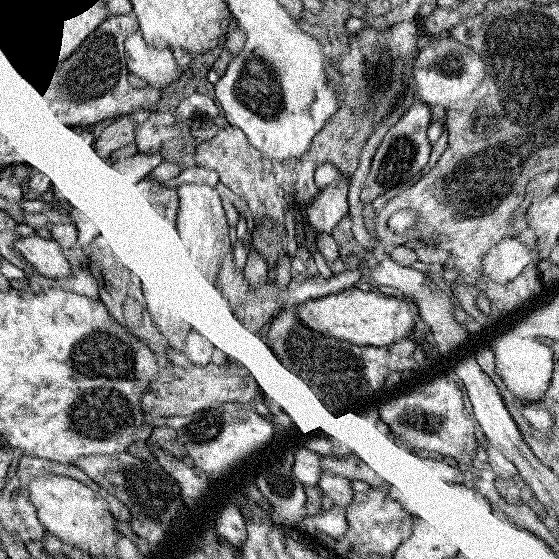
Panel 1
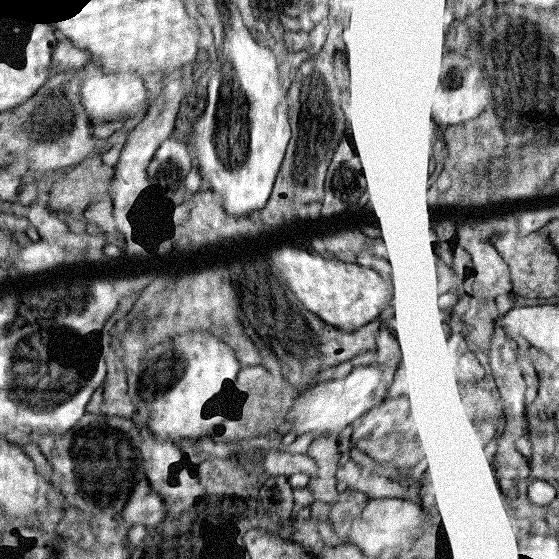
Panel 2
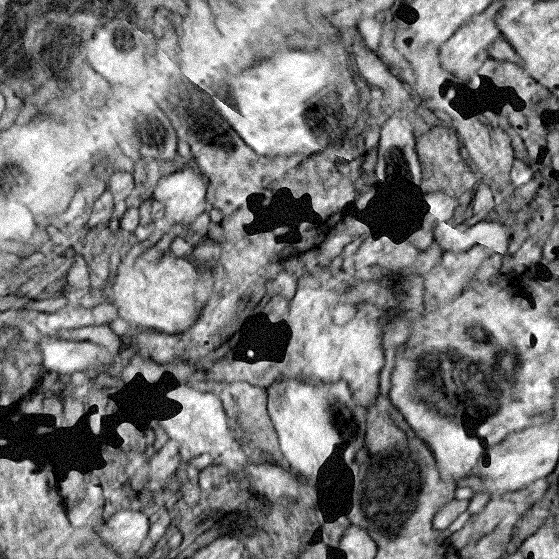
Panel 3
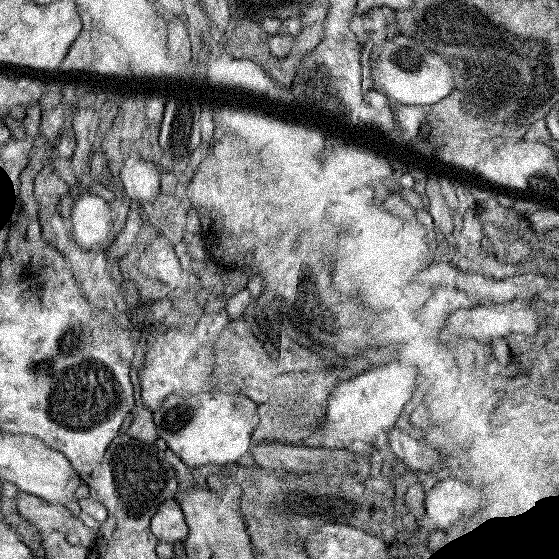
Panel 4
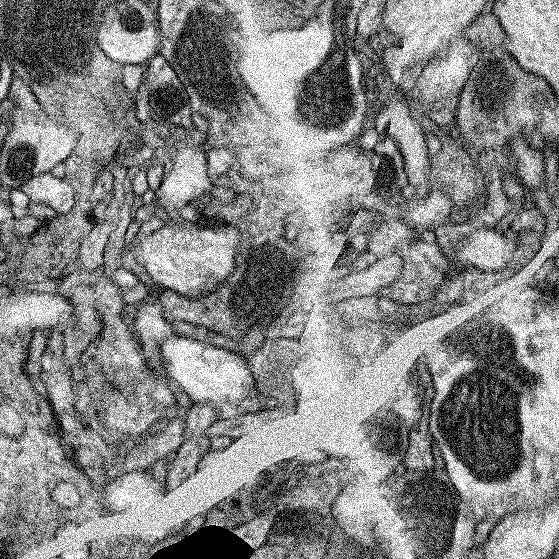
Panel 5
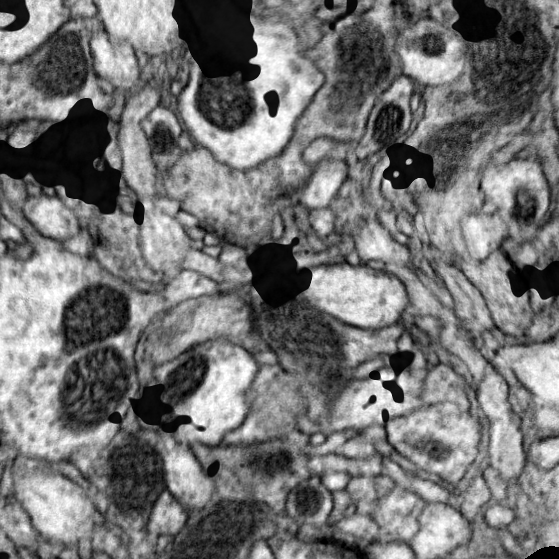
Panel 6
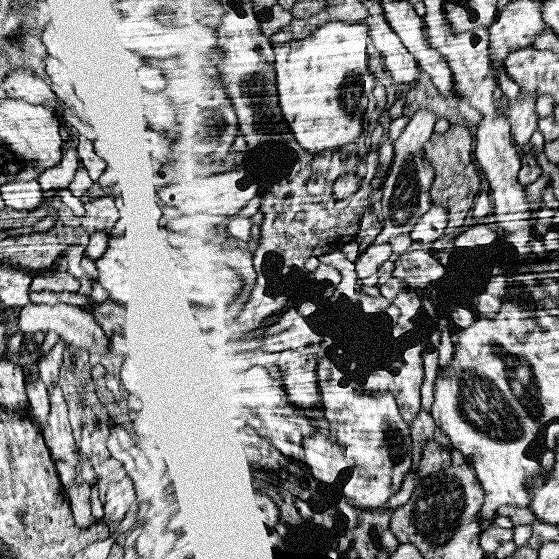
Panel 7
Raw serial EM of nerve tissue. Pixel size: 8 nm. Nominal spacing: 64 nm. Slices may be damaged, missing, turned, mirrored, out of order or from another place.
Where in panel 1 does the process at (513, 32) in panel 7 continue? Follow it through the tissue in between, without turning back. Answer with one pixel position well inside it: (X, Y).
(159, 70)

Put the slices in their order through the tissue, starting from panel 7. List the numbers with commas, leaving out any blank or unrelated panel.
7, 3, 4, 5, 2, 6, 1

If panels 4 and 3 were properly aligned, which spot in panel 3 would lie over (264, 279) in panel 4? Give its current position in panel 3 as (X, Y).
(269, 265)

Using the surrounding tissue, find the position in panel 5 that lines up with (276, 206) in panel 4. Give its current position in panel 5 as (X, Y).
(277, 174)

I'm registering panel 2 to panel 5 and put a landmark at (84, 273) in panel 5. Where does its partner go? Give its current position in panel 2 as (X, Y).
(491, 289)

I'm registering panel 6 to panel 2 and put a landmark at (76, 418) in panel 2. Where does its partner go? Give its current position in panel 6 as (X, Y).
(112, 436)

